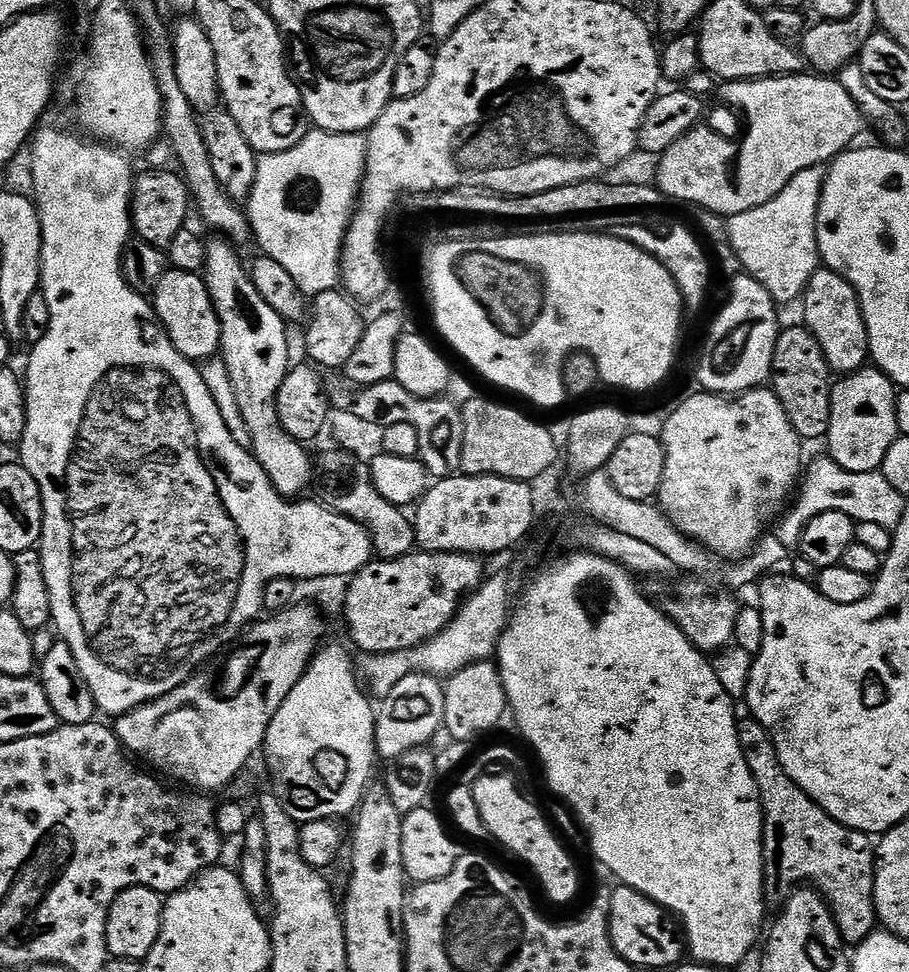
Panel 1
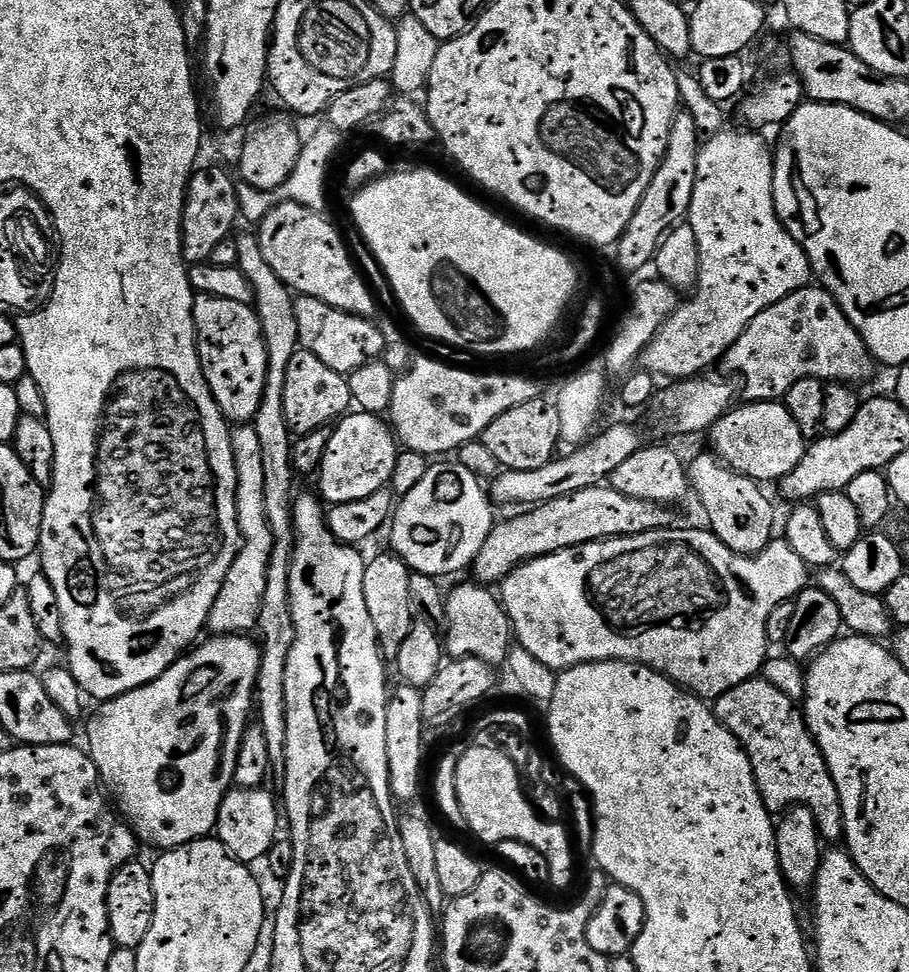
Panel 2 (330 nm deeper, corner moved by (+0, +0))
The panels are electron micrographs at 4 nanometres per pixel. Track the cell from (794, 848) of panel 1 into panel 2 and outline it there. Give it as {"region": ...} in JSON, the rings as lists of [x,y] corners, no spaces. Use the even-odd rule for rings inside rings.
{"region":[[[753,678],[734,686],[734,690],[726,690],[726,694],[719,696],[714,701],[716,717],[738,738],[738,742],[744,747],[744,753],[750,758],[756,785],[760,791],[760,797],[768,811],[773,814],[783,814],[789,808],[797,806],[808,808],[820,827],[820,835],[825,841],[844,839],[844,815],[842,814],[842,802],[838,798],[838,786],[834,786],[834,778],[828,769],[826,758],[818,746],[818,742],[810,734],[808,723],[804,720],[801,705],[791,696],[782,694],[778,686],[763,678]]]}

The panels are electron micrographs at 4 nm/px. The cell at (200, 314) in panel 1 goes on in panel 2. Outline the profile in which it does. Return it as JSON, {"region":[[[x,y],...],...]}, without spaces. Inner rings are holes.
{"region":[[[197,295],[192,313],[200,365],[225,420],[236,426],[255,421],[258,408],[262,406],[268,373],[266,342],[255,307],[226,302],[226,298]]]}

